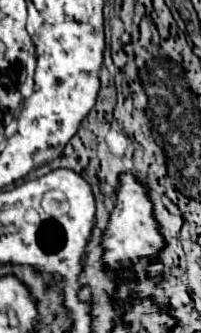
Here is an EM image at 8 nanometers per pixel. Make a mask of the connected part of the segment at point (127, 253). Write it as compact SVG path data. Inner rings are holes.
M130 174L120 176L120 188L116 196L116 206L110 216L110 224L104 232L104 256L102 262L112 268L112 264L130 264L142 256L150 256L164 246L160 232L156 232L156 220L152 220L152 204L148 200L148 190L144 184L134 180Z

